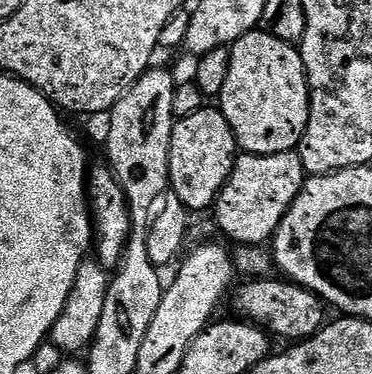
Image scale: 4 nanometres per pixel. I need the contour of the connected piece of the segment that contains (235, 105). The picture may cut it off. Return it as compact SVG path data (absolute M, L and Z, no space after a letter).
M257 28L243 34L236 42L233 42L228 50L228 71L222 84L222 92L218 96L218 109L222 116L228 121L228 126L232 129L232 134L236 138L236 145L246 154L281 154L287 150L295 151L300 144L300 137L304 134L304 129L308 123L308 79L304 76L304 61L300 58L299 49L293 43L284 42L268 33L263 28Z

